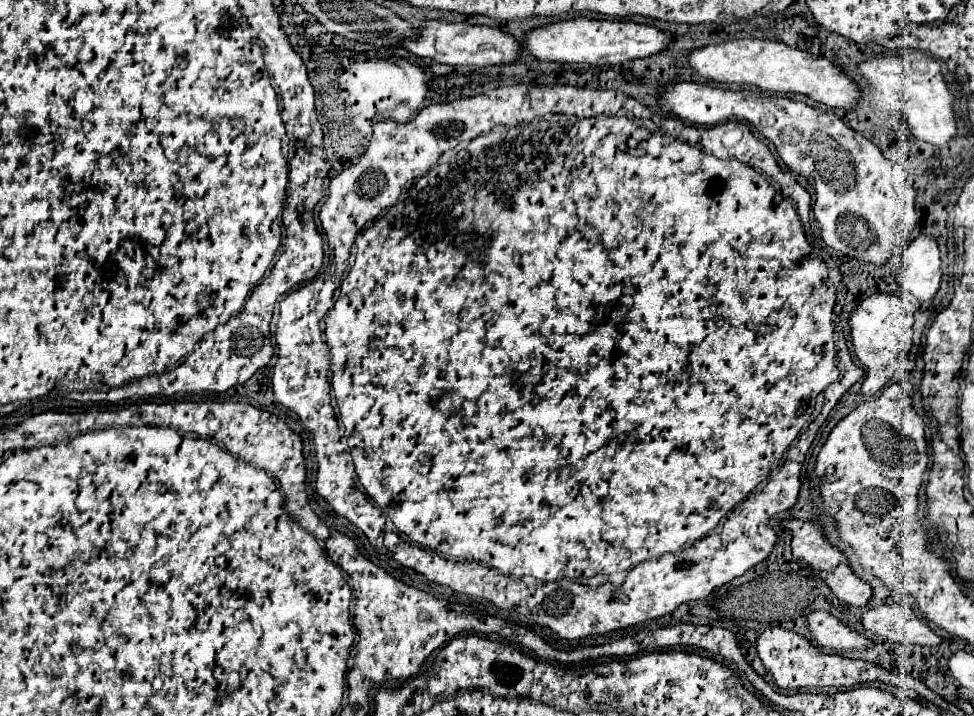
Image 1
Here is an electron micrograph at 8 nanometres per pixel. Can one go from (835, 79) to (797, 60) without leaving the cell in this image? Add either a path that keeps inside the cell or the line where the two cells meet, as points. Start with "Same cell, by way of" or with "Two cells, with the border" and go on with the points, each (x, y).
Same cell, by way of (813, 79)

